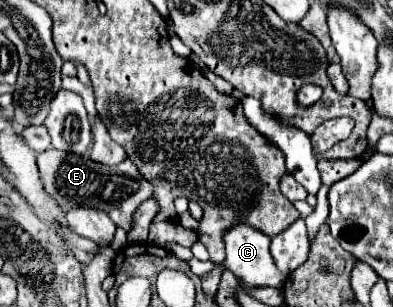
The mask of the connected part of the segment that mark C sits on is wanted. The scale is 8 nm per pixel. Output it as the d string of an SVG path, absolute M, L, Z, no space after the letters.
M238 226L232 228L230 232L226 232L224 236L226 242L226 260L222 262L224 270L230 270L238 282L248 284L250 288L264 288L264 286L274 286L274 288L282 288L286 276L282 276L282 272L278 272L273 257L270 256L270 238L254 228L246 228L246 226Z

